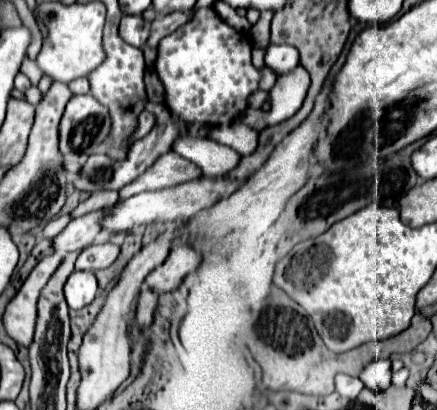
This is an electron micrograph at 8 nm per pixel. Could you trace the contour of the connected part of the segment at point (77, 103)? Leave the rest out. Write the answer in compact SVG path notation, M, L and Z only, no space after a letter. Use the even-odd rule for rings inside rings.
M72 96L60 122L62 154L96 154L110 132L108 110L92 96Z

